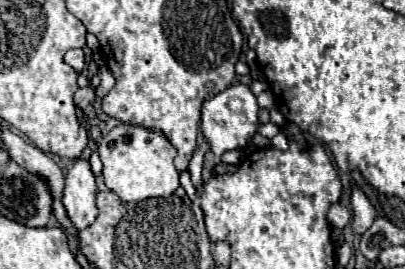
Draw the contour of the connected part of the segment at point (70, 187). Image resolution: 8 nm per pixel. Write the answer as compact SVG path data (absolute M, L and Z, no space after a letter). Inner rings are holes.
M78 158L74 166L66 174L66 188L64 188L64 208L72 220L72 224L78 230L84 230L90 226L96 216L96 182L94 174L90 170L90 162L84 158Z

